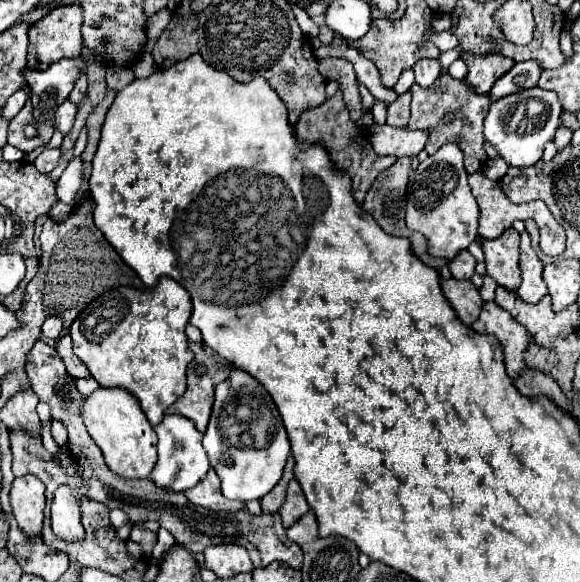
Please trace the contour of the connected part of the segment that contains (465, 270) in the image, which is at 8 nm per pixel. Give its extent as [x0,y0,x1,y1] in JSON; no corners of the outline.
[448,250,476,280]

